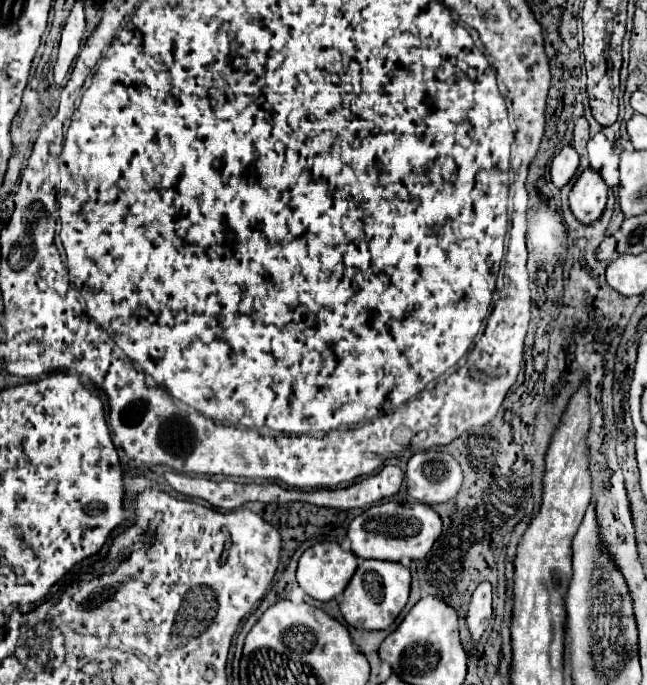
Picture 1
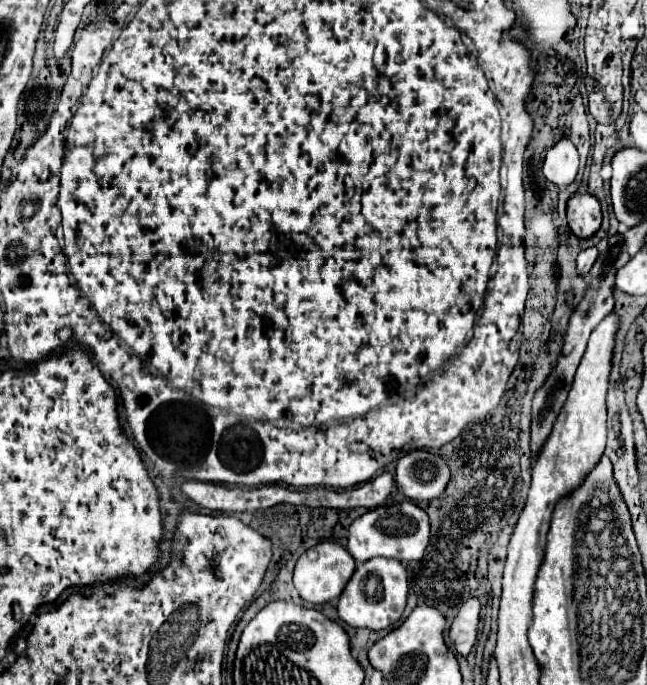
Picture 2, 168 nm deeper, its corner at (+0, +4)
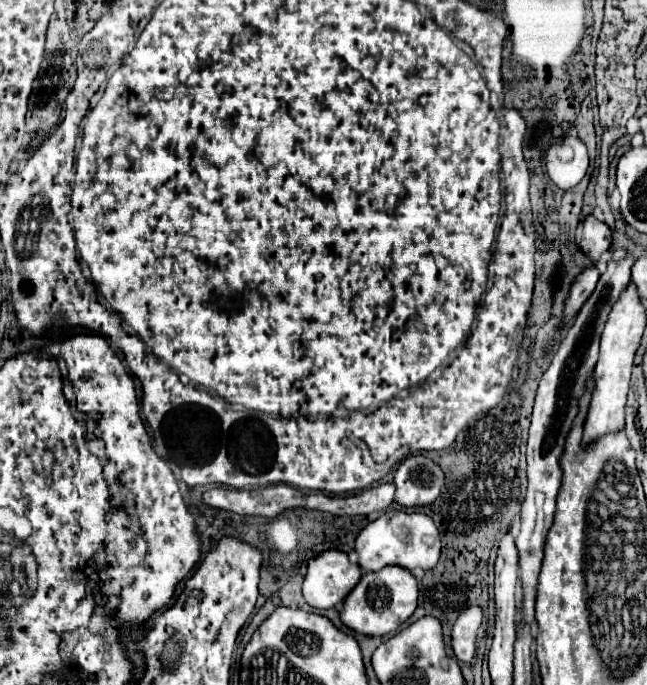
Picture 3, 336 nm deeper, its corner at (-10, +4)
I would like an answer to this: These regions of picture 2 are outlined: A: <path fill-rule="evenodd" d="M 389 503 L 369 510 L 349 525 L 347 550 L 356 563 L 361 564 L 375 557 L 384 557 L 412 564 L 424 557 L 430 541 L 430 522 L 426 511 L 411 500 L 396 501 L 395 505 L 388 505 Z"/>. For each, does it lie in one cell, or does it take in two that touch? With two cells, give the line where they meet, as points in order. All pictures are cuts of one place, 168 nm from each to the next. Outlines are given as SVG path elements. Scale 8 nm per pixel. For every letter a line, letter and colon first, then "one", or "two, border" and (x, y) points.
A: one

